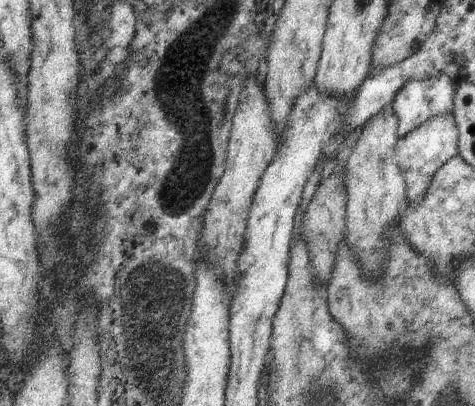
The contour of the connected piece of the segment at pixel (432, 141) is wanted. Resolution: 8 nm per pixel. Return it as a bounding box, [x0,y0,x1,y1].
[398,116,459,202]

